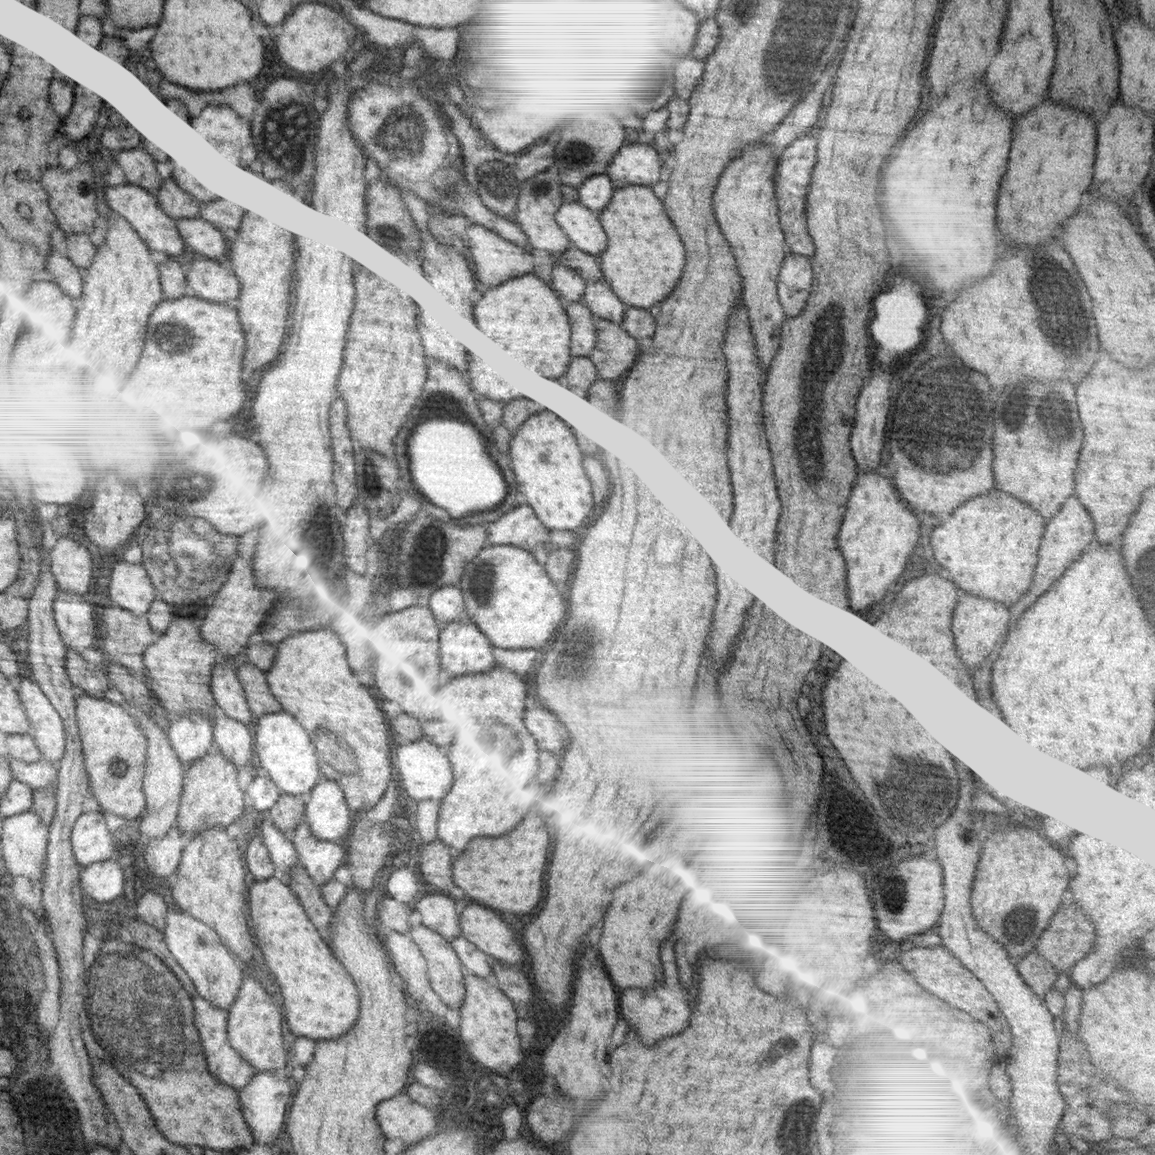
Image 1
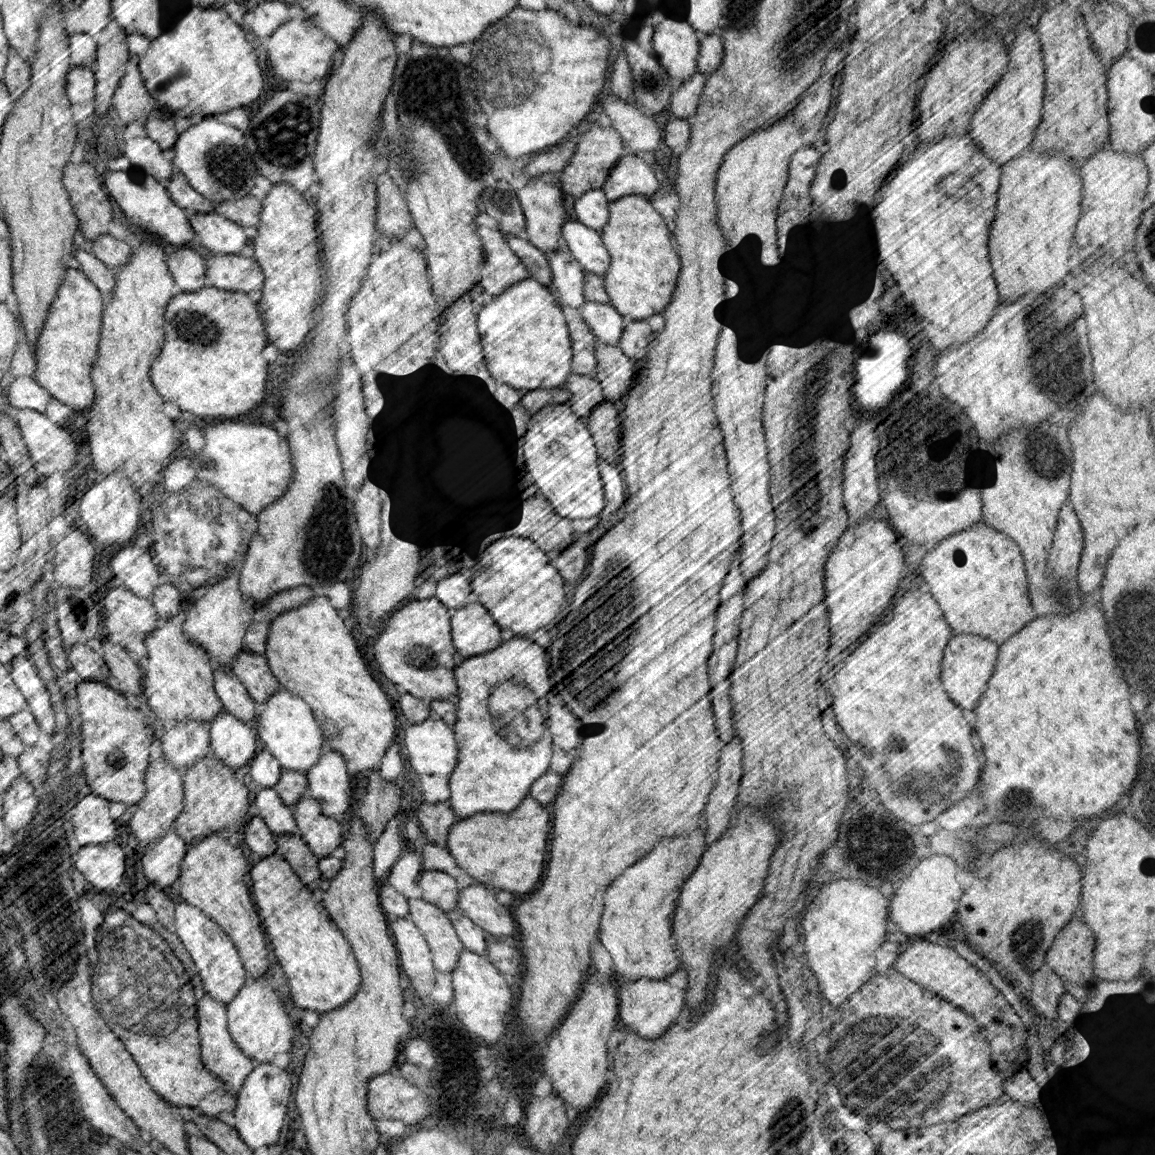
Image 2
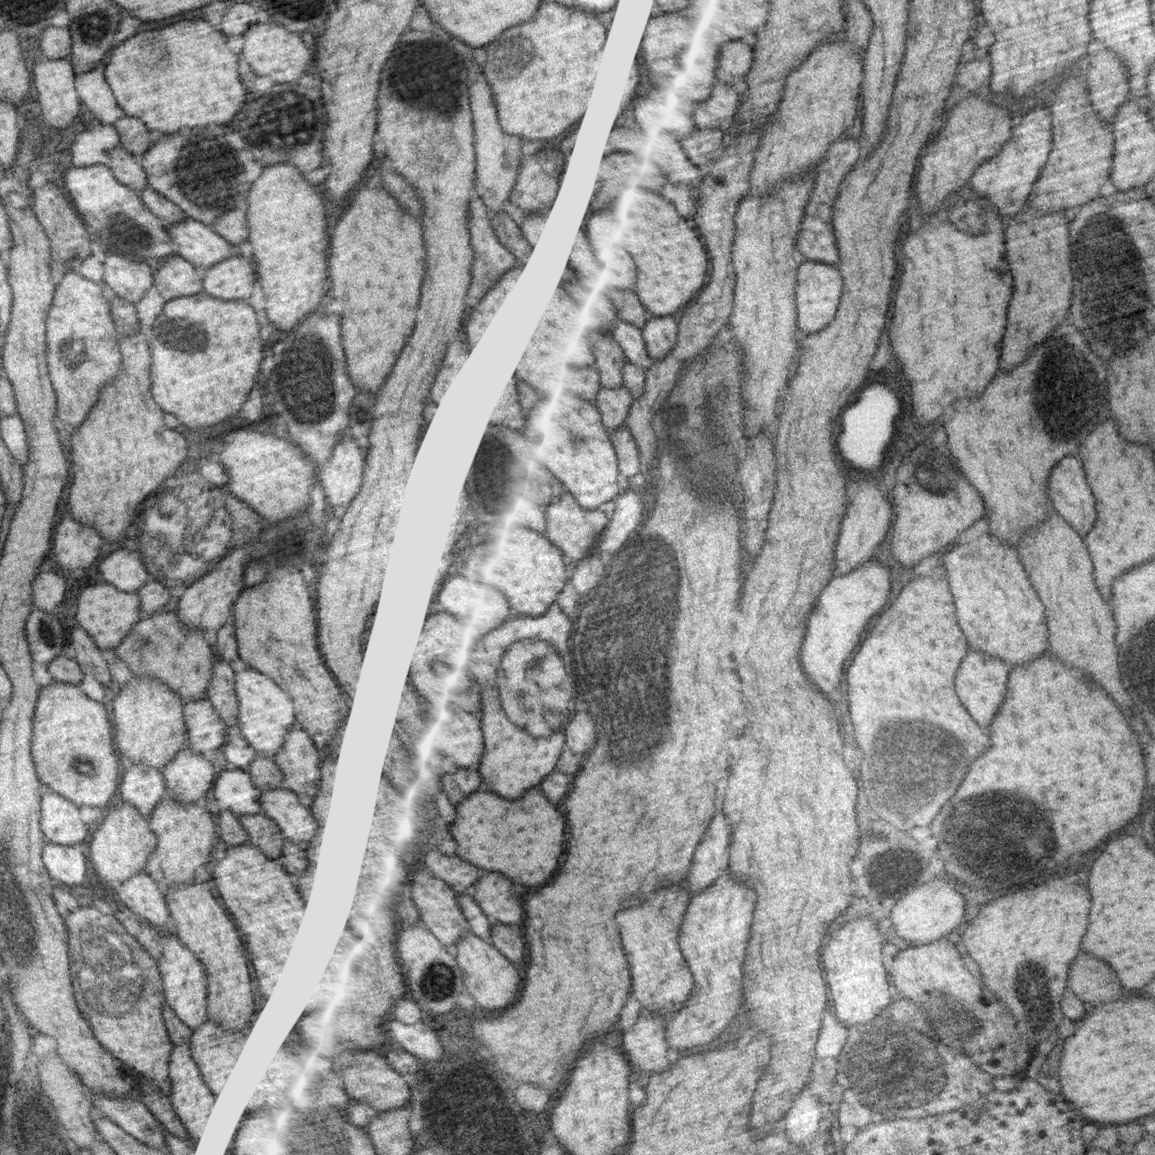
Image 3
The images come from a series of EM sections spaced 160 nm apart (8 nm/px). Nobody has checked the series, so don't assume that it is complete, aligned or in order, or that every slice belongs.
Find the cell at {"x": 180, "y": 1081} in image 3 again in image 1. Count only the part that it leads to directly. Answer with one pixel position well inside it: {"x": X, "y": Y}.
{"x": 227, "y": 1065}

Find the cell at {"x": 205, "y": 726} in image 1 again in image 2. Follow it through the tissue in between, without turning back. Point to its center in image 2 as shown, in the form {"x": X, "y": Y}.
{"x": 185, "y": 744}

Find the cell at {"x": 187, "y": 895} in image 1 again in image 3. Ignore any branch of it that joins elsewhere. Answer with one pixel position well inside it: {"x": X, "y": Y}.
{"x": 202, "y": 922}

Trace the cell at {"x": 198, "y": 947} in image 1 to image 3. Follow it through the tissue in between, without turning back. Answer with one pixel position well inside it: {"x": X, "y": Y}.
{"x": 184, "y": 977}

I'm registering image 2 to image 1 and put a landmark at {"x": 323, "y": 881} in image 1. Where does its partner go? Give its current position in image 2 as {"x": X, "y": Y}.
{"x": 328, "y": 862}

